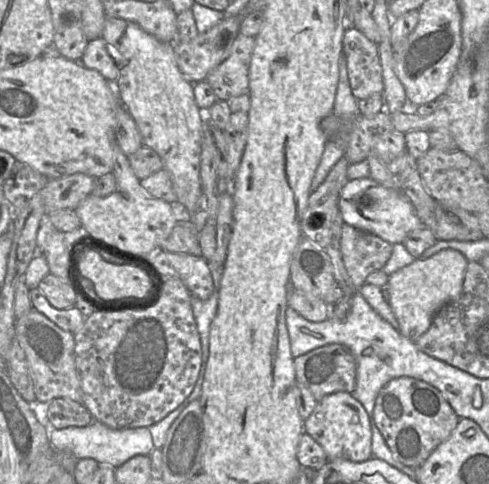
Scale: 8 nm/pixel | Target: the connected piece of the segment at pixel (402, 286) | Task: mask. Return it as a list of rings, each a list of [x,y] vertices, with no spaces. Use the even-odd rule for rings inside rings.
[[[444,249],[426,259],[415,259],[410,265],[389,276],[386,286],[389,305],[399,323],[399,332],[413,342],[430,327],[436,313],[457,299],[462,291],[468,260],[454,249]]]

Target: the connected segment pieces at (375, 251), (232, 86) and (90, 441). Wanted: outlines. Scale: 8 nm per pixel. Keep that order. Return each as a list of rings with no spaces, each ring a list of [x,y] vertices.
[[[345,223],[343,224],[340,251],[345,268],[353,283],[351,297],[353,297],[355,290],[359,290],[366,283],[366,278],[369,274],[379,271],[385,266],[391,256],[392,249],[393,244],[382,238]]]
[[[241,33],[235,38],[230,55],[213,68],[205,78],[217,100],[228,101],[233,97],[248,94],[249,66],[255,38]]]
[[[94,420],[85,427],[71,426],[62,429],[50,429],[49,441],[54,449],[69,452],[77,460],[92,458],[99,464],[107,464],[113,467],[119,467],[136,455],[150,455],[154,449],[149,427],[117,430],[98,420]]]

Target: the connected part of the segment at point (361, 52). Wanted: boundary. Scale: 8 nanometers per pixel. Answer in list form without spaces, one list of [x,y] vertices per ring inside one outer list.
[[[353,26],[346,28],[342,39],[348,79],[353,96],[360,100],[383,92],[382,67],[377,44]]]

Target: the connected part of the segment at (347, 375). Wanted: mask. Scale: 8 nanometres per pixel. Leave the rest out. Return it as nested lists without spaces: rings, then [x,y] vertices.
[[[328,344],[294,358],[296,380],[303,383],[319,400],[336,393],[352,393],[356,387],[357,364],[354,355],[344,345]]]

